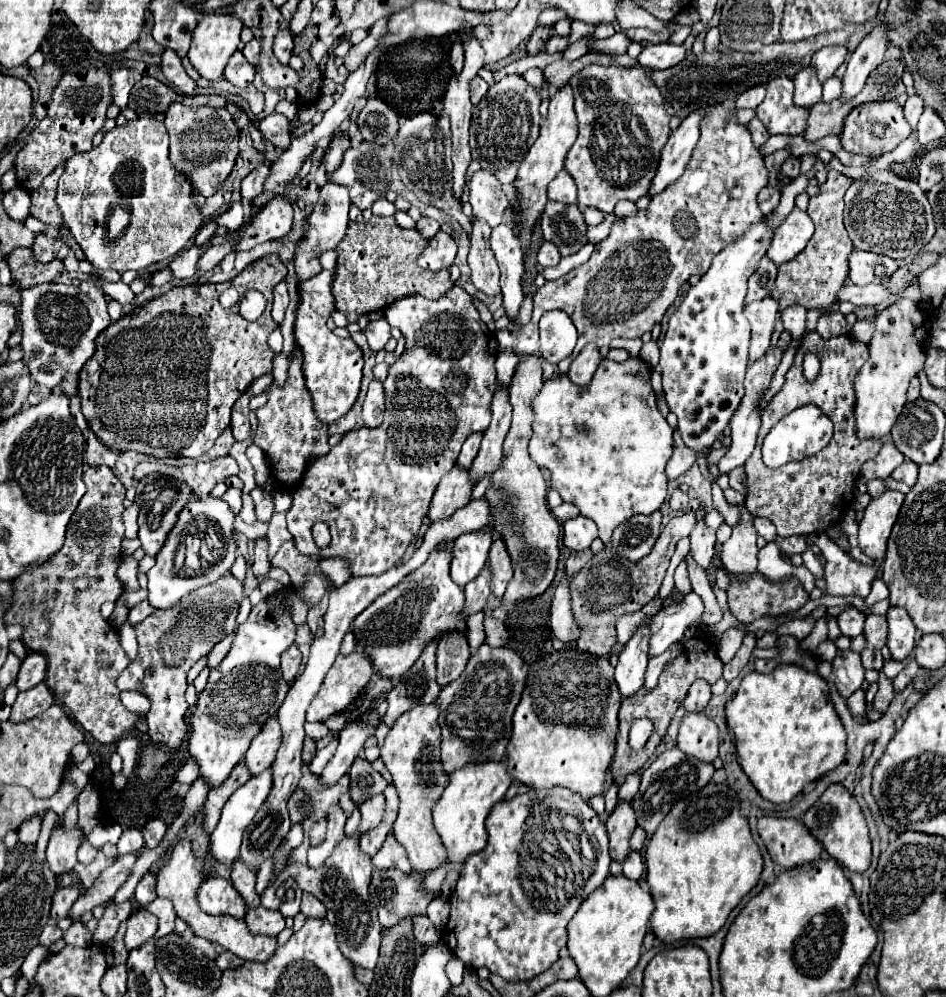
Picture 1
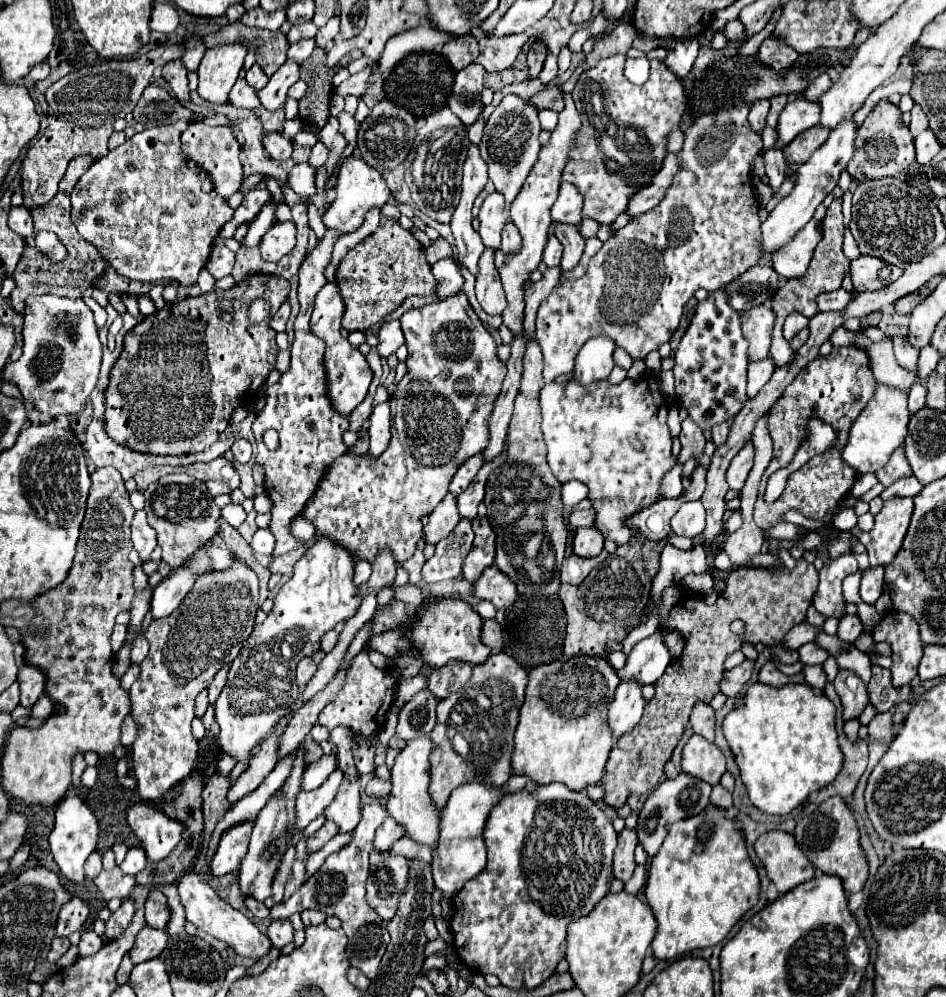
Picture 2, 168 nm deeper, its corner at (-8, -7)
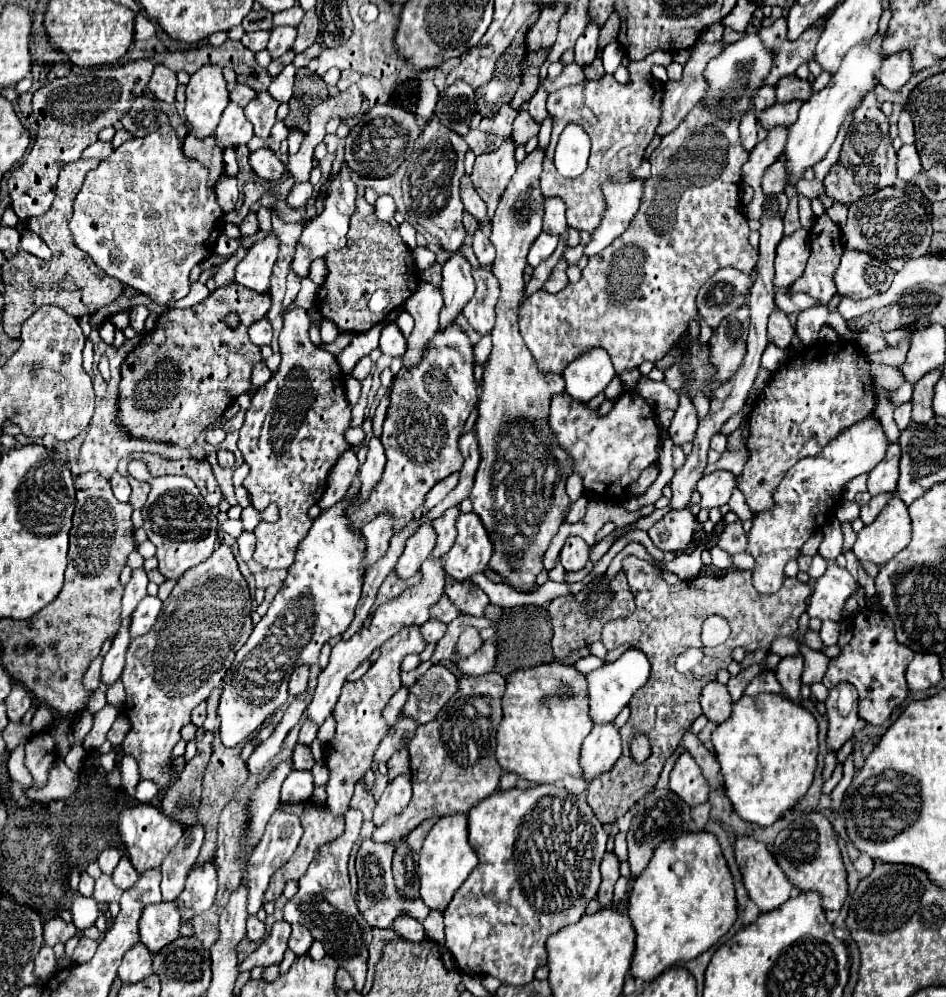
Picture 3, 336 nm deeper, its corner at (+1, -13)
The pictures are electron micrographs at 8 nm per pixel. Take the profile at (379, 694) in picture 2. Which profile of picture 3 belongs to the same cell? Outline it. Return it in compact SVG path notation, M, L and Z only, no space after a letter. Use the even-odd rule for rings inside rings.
M418 626L402 628L390 640L386 640L386 644L382 644L380 658L370 666L370 670L360 680L344 684L342 694L332 710L332 718L336 720L336 736L328 744L324 744L324 760L330 770L330 780L326 784L328 792L326 808L330 808L332 816L342 818L348 812L356 782L372 768L374 748L378 748L380 740L390 730L390 726L382 720L382 710L402 686L400 684L402 658L410 652L422 652L424 646L426 644L422 642Z

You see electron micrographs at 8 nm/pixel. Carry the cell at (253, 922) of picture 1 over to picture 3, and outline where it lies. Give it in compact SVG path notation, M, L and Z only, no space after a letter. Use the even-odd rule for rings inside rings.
M286 920L274 922L270 934L262 940L262 944L238 966L240 972L248 972L254 966L270 966L282 960L290 940L290 924Z

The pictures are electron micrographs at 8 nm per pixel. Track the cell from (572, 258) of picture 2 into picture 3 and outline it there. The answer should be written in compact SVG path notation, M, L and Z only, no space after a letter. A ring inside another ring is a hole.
M562 258L562 260L556 264L556 268L552 270L550 278L546 280L546 284L544 284L544 290L548 290L548 292L560 292L562 288L566 288L566 284L568 284L566 268L568 268L568 264L566 264L566 258Z

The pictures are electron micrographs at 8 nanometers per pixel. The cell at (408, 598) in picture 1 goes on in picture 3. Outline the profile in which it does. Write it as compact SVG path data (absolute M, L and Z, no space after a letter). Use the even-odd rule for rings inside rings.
M487 640L479 650L474 652L472 656L468 656L468 658L462 658L456 652L452 652L452 660L456 662L456 666L458 666L458 670L462 674L480 676L480 674L486 674L486 672L490 672L494 668L496 652L496 643Z

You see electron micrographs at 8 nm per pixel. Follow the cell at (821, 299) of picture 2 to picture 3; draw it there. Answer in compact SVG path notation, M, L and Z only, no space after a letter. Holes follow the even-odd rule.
M776 292L776 306L786 314L792 314L792 312L798 314L806 308L814 308L814 306L820 306L820 304L818 304L818 300L814 300L812 296L806 296L806 294Z

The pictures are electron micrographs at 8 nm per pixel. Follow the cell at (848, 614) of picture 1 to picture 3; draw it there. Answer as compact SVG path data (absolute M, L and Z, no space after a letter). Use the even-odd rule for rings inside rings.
M826 620L822 622L822 630L820 630L820 638L826 646L834 646L838 644L838 636L840 636L840 624L834 620Z

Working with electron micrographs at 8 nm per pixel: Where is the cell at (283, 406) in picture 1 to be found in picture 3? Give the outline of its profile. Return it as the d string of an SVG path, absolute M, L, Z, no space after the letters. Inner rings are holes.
M292 308L284 314L280 368L270 382L252 396L238 438L238 448L250 466L244 488L250 494L252 506L264 512L270 504L276 504L280 510L276 522L260 522L254 530L258 538L254 560L264 568L290 568L296 548L312 524L308 510L322 498L328 472L342 452L350 448L344 440L344 432L350 428L344 374L334 354L310 342L308 330L310 318L304 308Z

